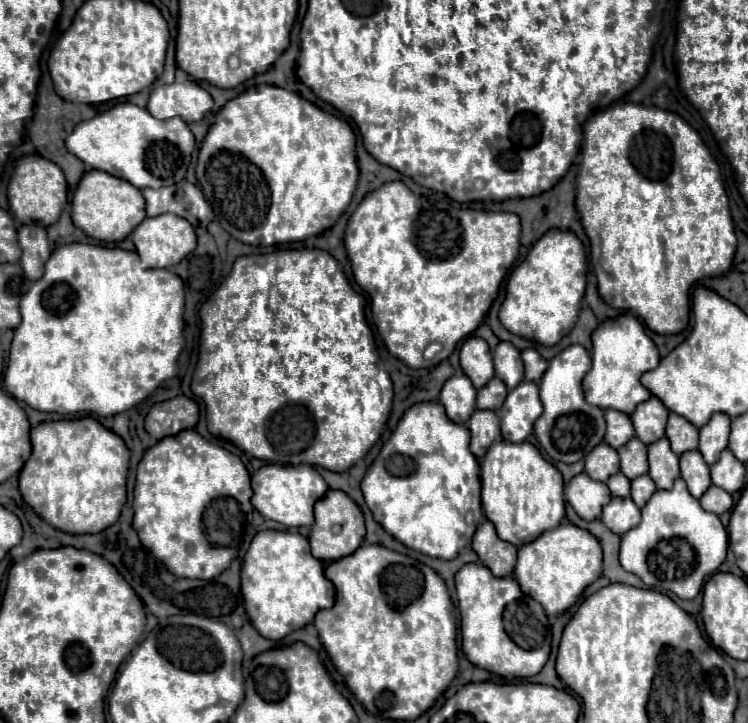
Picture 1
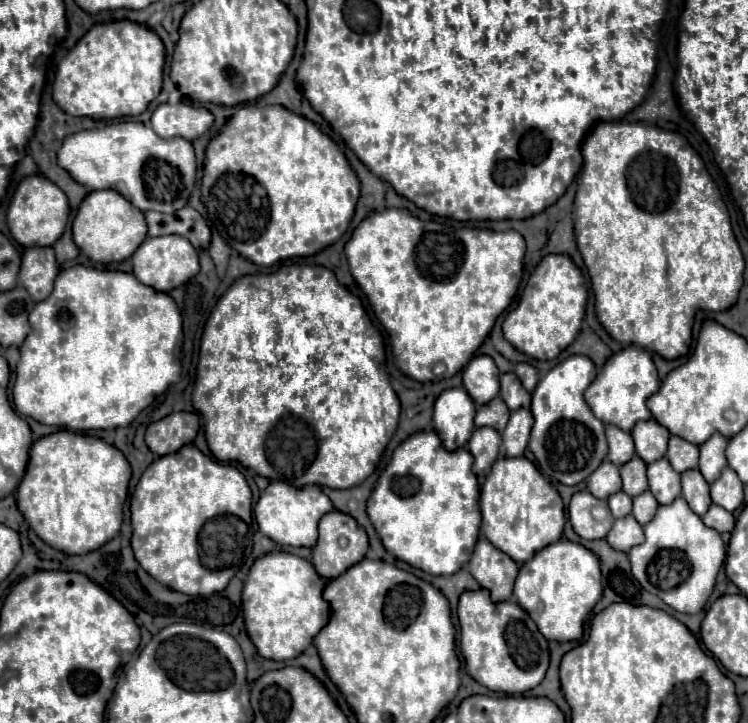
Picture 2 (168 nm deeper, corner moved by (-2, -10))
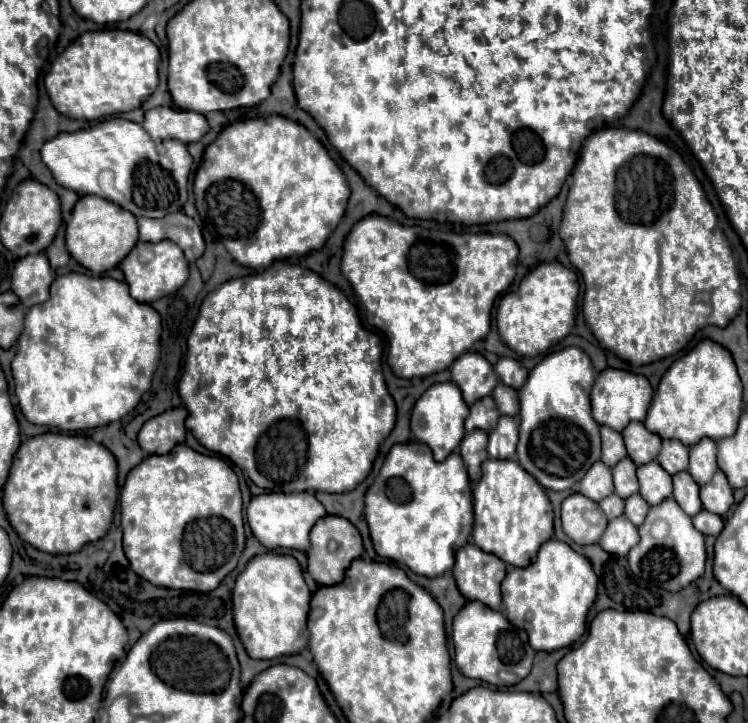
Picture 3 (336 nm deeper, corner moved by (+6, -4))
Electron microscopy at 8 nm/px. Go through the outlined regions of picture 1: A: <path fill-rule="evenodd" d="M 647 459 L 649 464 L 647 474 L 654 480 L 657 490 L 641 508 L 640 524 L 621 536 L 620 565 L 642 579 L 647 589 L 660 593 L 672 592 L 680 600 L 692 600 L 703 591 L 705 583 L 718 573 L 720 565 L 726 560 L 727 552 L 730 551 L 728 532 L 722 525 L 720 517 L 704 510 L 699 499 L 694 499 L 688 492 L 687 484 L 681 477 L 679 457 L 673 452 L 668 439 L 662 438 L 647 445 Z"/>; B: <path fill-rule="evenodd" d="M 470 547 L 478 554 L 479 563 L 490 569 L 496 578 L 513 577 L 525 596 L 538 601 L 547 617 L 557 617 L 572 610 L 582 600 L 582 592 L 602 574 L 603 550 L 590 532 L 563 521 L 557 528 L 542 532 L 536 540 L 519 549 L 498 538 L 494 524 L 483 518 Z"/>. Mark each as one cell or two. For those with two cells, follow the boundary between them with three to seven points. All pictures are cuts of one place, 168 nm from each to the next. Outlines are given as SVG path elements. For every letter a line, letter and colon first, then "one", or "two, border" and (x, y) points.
A: two, border (680, 477), (673, 482), (669, 489), (657, 489)
B: two, border (517, 549), (516, 560), (512, 570), (513, 576)

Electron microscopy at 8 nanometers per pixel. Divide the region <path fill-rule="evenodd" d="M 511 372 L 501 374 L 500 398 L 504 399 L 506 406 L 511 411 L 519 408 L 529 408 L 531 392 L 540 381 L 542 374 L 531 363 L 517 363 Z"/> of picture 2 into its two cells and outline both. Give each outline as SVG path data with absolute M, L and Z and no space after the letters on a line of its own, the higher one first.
M517 363L513 370L516 376L522 382L525 390L529 393L533 392L540 381L542 374L531 363Z
M514 371L501 374L499 382L500 398L504 399L506 406L511 411L518 410L519 408L529 408L531 393L525 390Z

